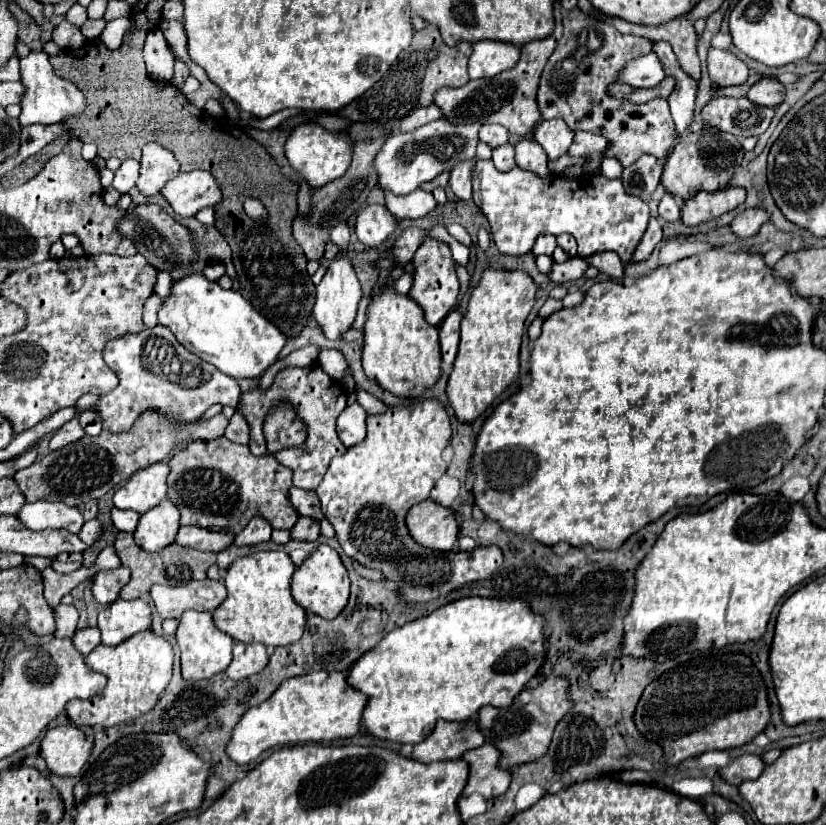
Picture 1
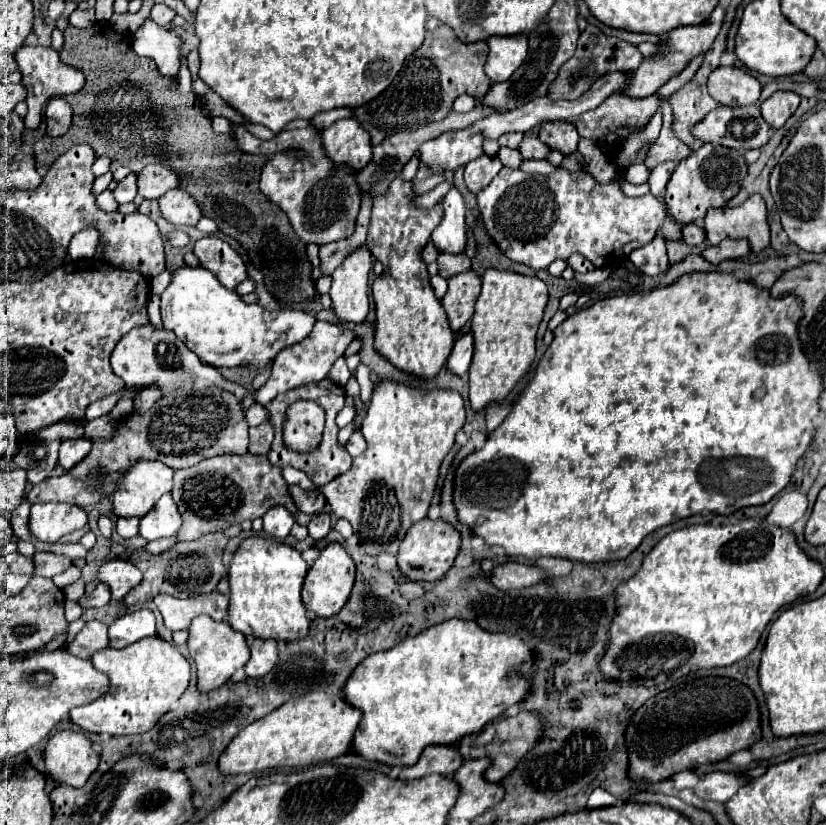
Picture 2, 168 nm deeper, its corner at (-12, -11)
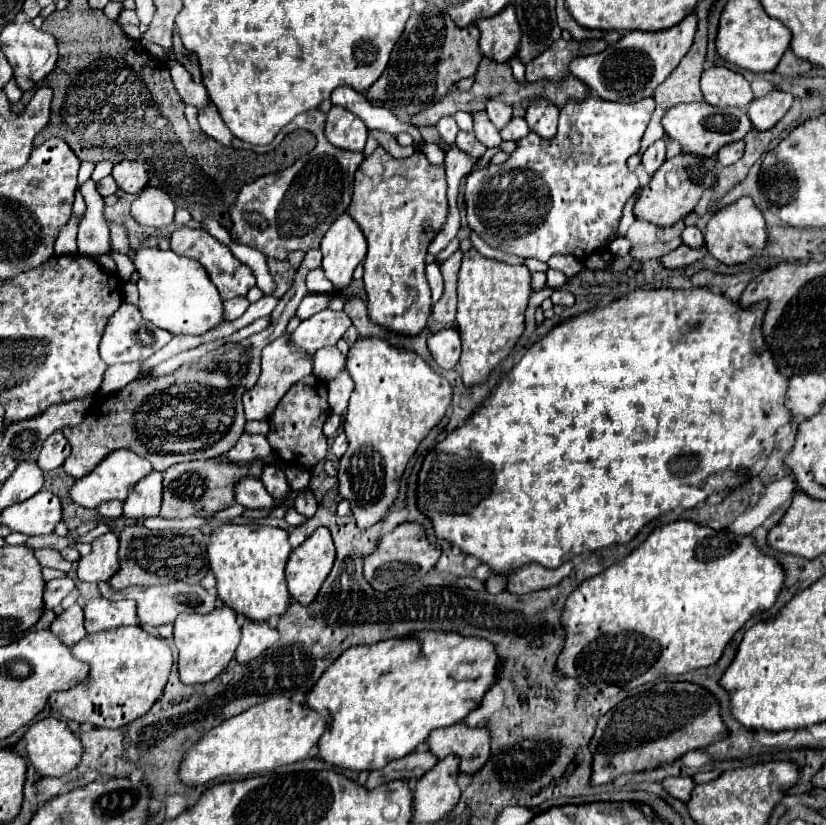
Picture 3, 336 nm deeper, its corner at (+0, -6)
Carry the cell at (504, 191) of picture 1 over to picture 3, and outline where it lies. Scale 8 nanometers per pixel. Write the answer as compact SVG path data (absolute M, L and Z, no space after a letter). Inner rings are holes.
M588 97L580 103L570 101L560 111L558 133L554 139L542 139L536 133L516 143L516 151L502 165L488 165L466 179L466 219L490 247L518 257L548 261L554 253L586 259L602 245L608 245L622 219L626 201L638 191L638 177L626 167L630 155L640 151L640 141L654 111L654 99L646 97L634 103L612 103L600 97Z

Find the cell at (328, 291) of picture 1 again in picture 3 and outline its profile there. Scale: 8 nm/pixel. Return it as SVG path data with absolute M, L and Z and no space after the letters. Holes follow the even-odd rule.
M344 213L336 223L332 223L328 235L324 235L320 251L324 255L324 275L332 281L334 291L340 293L350 285L356 265L366 257L366 239L356 221Z

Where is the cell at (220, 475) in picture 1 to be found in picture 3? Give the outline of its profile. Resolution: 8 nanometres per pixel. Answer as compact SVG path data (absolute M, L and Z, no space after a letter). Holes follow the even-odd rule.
M210 459L210 461L186 461L176 463L164 471L164 499L160 517L164 519L186 519L186 517L208 517L236 503L236 483L242 477L262 477L264 463L254 459L250 467L238 467L230 459Z

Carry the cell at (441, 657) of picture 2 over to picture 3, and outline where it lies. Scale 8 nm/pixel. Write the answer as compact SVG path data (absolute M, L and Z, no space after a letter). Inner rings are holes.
M428 631L428 645L410 635L386 639L374 645L350 647L332 663L332 667L324 671L306 699L308 707L322 711L326 717L326 731L318 743L318 757L330 765L352 771L386 767L390 761L408 755L418 745L424 745L430 731L464 721L466 715L482 703L486 691L496 683L498 669L500 657L492 643L452 631Z

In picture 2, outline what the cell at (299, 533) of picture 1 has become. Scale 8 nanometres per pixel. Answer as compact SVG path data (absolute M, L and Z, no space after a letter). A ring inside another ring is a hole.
M320 512L320 514L316 514L316 516L312 516L312 520L310 520L310 524L308 524L308 532L310 532L310 536L314 538L314 540L320 540L320 538L324 538L330 530L332 530L332 518L330 518L330 514L326 514L326 512Z

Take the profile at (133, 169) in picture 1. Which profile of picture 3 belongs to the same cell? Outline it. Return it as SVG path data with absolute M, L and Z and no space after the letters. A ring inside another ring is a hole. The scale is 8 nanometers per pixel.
M108 175L108 177L104 177L100 183L98 183L98 193L102 195L102 197L108 197L108 195L114 195L118 191L118 185L116 185L116 181L112 179L112 175Z

